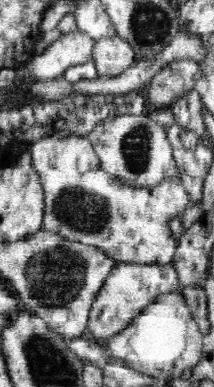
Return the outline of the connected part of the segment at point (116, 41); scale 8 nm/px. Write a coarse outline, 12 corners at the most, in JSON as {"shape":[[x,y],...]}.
{"shape":[[120,35],[96,39],[100,75],[118,77],[137,61]]}

